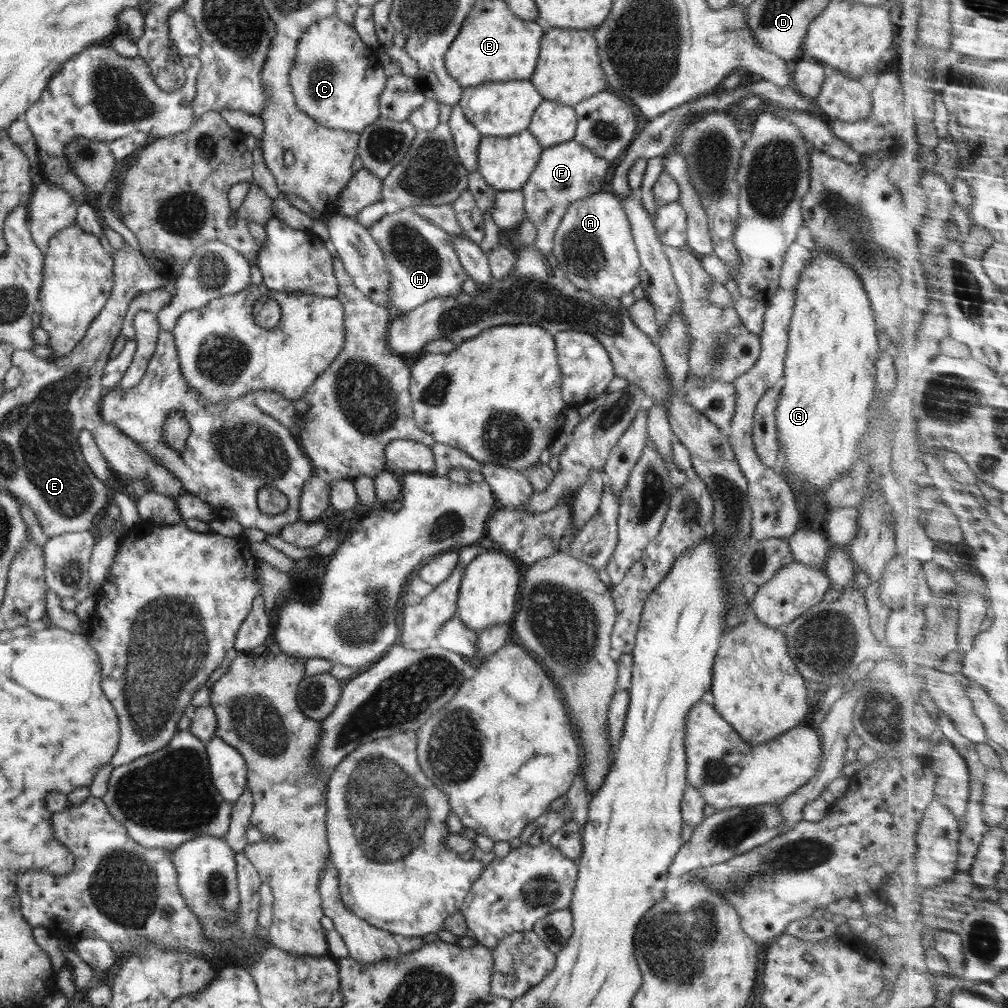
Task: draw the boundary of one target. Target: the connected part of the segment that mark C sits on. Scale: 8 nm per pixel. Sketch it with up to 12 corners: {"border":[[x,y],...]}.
{"border":[[337,15],[306,29],[296,106],[361,132],[381,117],[376,50]]}

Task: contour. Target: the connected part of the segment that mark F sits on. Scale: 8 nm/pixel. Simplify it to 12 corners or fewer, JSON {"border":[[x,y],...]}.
{"border":[[574,139],[544,148],[523,192],[548,255],[568,207],[610,163]]}

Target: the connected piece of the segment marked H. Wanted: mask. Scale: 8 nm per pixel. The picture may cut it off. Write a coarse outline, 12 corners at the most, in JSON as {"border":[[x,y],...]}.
{"border":[[412,207],[369,228],[408,313],[462,292],[451,234]]}

